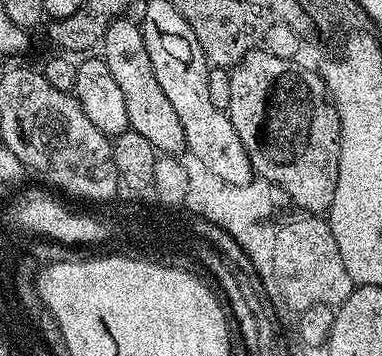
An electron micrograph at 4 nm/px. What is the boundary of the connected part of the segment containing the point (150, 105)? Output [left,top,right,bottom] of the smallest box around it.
[101,16,187,155]

